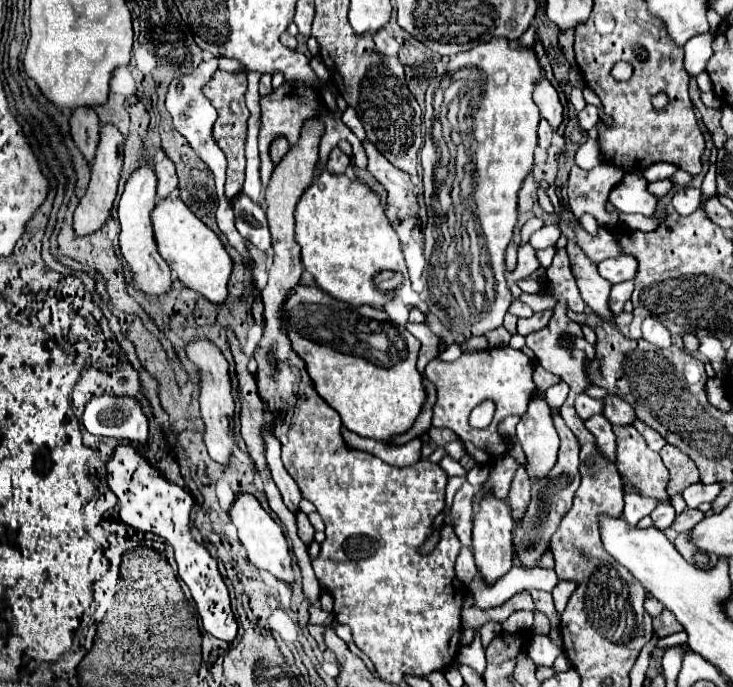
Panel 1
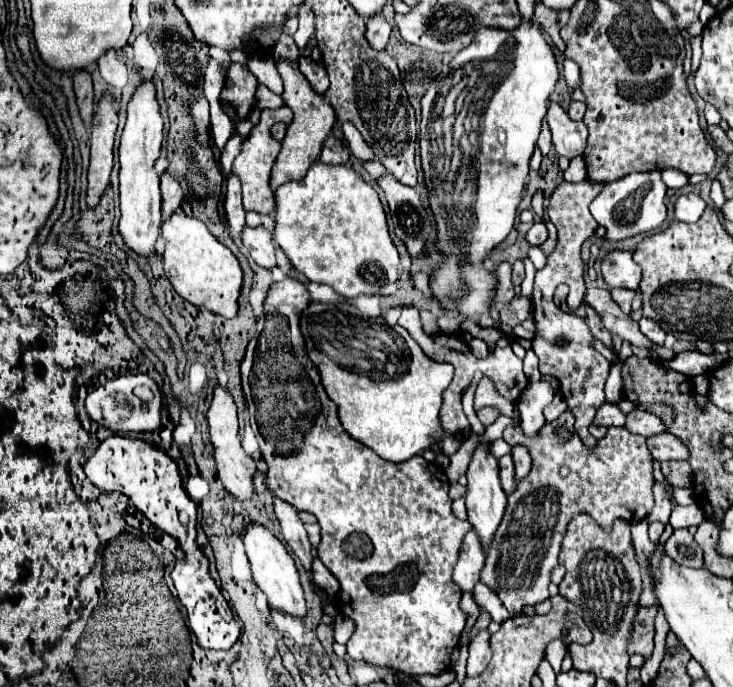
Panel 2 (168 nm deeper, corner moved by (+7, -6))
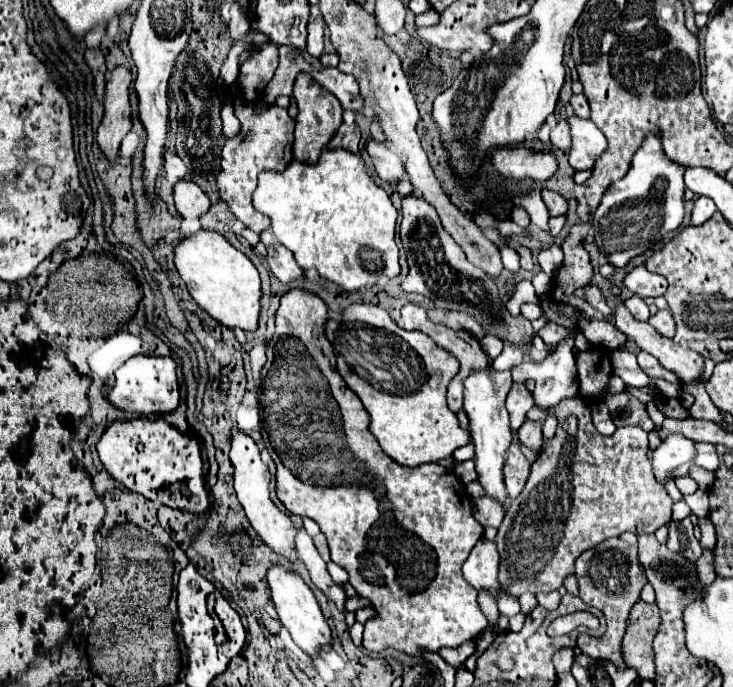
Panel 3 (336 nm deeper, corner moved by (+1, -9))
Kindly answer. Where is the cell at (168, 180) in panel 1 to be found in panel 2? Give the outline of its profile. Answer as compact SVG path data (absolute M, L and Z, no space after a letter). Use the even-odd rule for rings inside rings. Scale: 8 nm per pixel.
M162 173L160 189L162 189L162 211L166 215L172 215L174 211L180 209L180 205L184 201L184 193L182 193L178 181L170 173Z

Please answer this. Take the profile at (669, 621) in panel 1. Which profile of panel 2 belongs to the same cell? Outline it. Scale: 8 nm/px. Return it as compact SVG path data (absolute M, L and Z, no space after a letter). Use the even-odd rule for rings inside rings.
M656 605L650 607L638 607L632 631L630 631L630 645L628 653L642 655L644 661L650 659L652 649L654 649L654 617L656 617Z

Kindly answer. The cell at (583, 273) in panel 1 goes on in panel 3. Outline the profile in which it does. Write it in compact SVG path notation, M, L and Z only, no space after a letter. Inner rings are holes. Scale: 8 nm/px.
M622 302L614 308L614 326L624 332L628 340L636 342L640 350L656 356L666 370L676 372L682 382L700 380L704 358L698 352L682 348L670 338L660 336L648 322L636 320Z

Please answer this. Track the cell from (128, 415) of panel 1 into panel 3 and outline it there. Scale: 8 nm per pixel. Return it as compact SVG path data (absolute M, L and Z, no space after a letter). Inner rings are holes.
M134 356L128 362L124 362L116 370L116 386L108 394L108 402L128 414L136 414L140 418L144 416L164 416L176 410L180 400L180 388L176 380L176 362L156 356Z

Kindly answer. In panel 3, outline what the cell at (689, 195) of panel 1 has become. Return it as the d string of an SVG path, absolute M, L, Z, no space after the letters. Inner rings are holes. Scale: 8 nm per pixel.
M698 196L694 200L694 210L692 210L692 226L700 226L706 220L712 218L712 214L716 212L714 202L708 196Z

